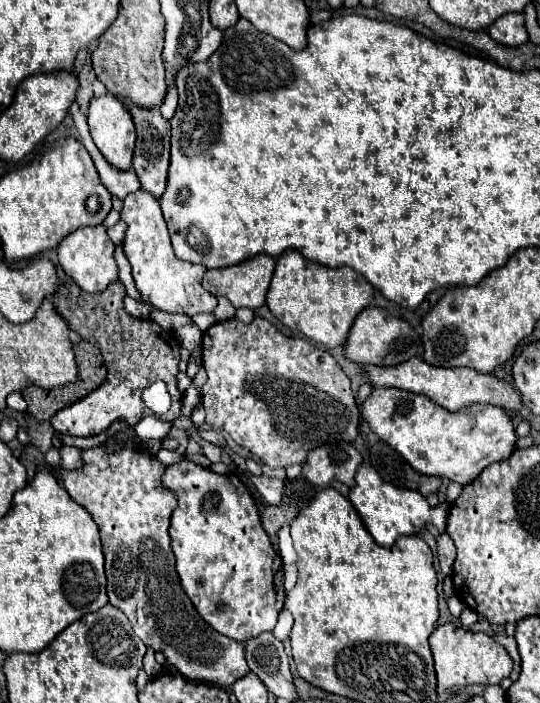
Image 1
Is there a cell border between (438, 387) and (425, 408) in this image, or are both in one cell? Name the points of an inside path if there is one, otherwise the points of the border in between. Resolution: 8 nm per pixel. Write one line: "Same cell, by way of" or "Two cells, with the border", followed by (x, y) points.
Two cells, with the border (405, 390), (426, 395), (427, 398), (432, 399), (432, 401), (441, 405), (444, 409), (456, 412)

